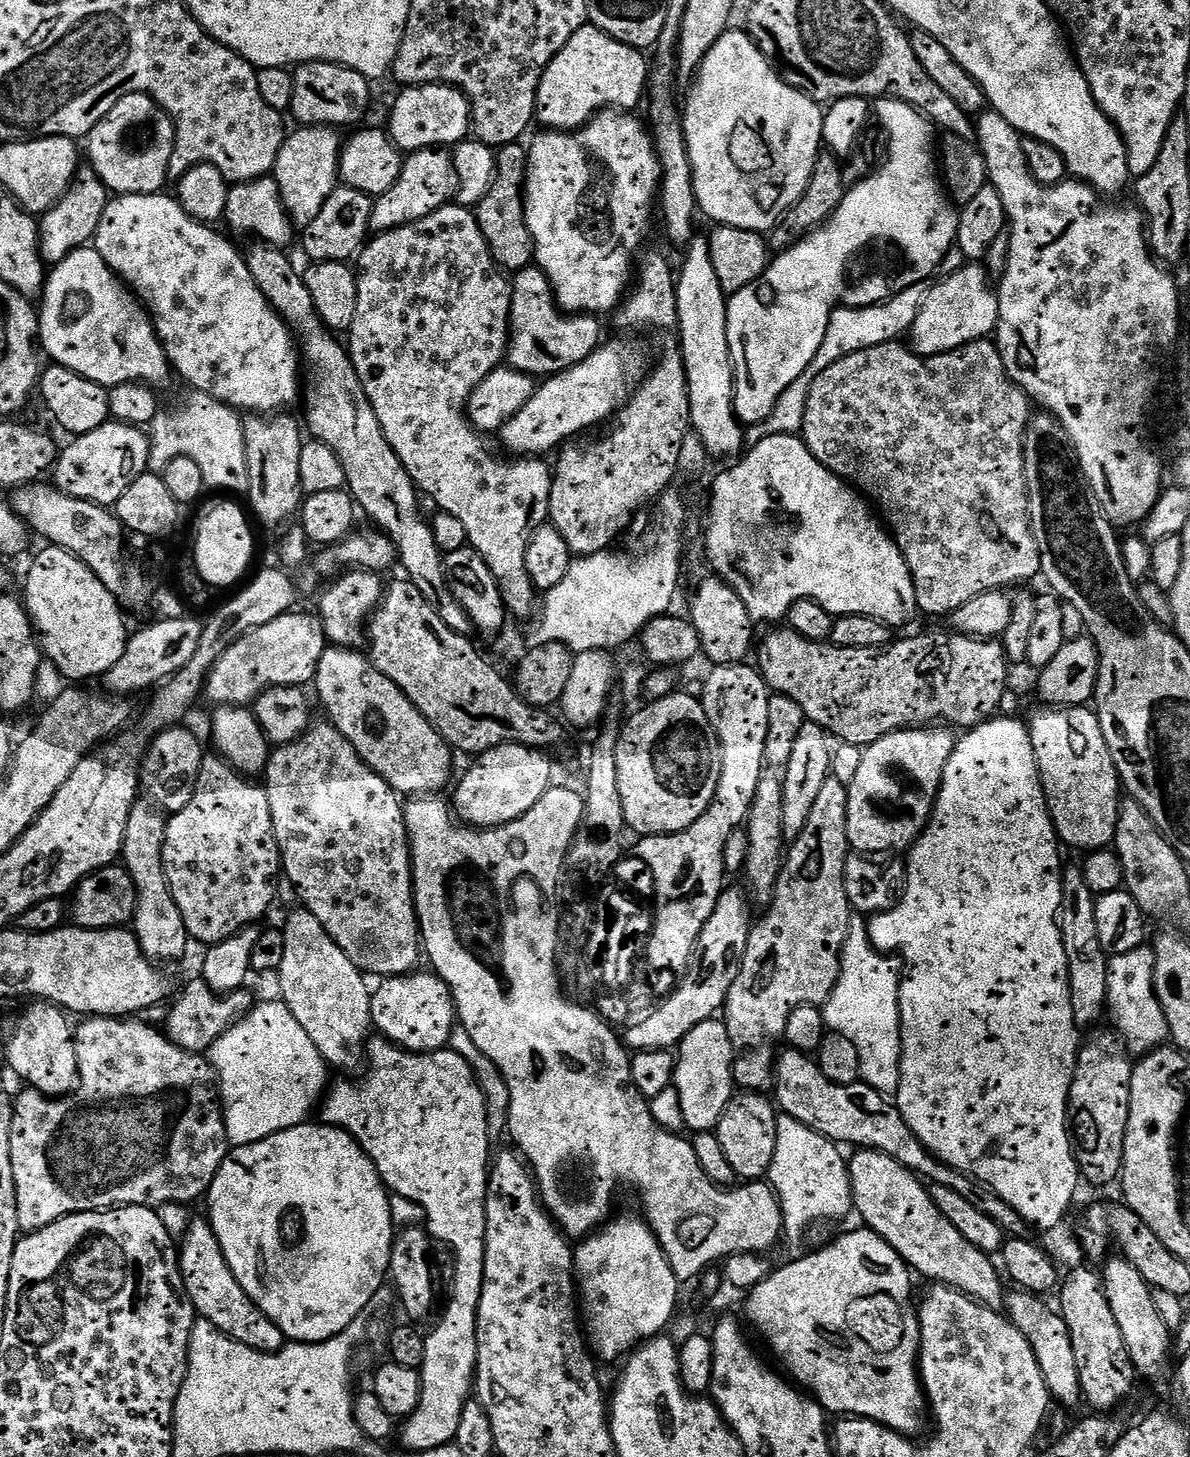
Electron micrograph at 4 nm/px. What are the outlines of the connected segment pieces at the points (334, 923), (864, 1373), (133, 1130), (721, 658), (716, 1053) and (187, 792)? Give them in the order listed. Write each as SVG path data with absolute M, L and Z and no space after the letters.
M331 722L323 723L313 723L308 731L294 742L279 745L269 755L268 764L262 773L262 786L270 798L270 818L274 822L274 838L278 842L283 875L288 875L289 882L300 891L299 903L307 908L310 914L314 914L318 922L322 922L322 930L326 930L326 934L334 938L342 954L346 954L346 958L350 958L350 962L354 962L354 966L359 968L361 973L369 977L376 976L375 978L409 975L417 971L419 964L416 963L422 960L422 941L412 890L412 849L408 846L404 804L388 783L356 753L352 743Z
M859 1227L817 1252L809 1251L798 1262L769 1271L768 1277L747 1293L748 1320L784 1363L783 1371L825 1413L840 1412L836 1414L844 1418L873 1420L895 1432L916 1434L912 1432L923 1430L930 1409L918 1371L920 1317L914 1300L912 1304L914 1276L877 1232Z
M94 1016L91 1018L81 1019L74 1028L74 1039L76 1041L76 1058L78 1060L78 1070L80 1071L80 1083L77 1084L75 1092L71 1092L69 1096L53 1098L51 1096L43 1096L40 1092L34 1091L30 1087L23 1089L21 1096L15 1097L12 1109L14 1110L14 1118L10 1126L10 1166L14 1170L14 1190L16 1191L16 1209L18 1210L18 1226L21 1233L37 1232L42 1230L47 1224L58 1222L64 1216L69 1216L75 1212L98 1212L106 1208L119 1208L127 1206L130 1208L151 1208L153 1210L163 1209L167 1205L187 1204L195 1205L195 1200L207 1197L210 1186L214 1182L214 1178L218 1174L218 1170L222 1166L222 1162L228 1157L230 1145L228 1143L228 1135L226 1134L226 1126L224 1125L224 1110L220 1102L220 1085L216 1083L216 1071L213 1070L211 1063L203 1055L187 1052L178 1046L174 1046L174 1042L168 1039L167 1035L159 1027L151 1028L148 1024L143 1024L140 1018L113 1018L110 1016Z
M708 574L708 577L705 578L704 581L701 582L700 585L697 586L696 588L696 593L693 594L692 596L692 601L689 602L688 604L688 612L687 615L690 617L692 625L694 626L694 630L698 630L698 638L700 639L700 651L702 653L703 659L708 659L709 660L709 665L712 666L723 666L725 664L742 664L745 663L749 659L748 655L751 654L753 655L754 652L754 640L752 644L752 620L754 624L754 616L752 613L752 616L750 613L748 613L748 608L746 605L743 604L742 601L742 596L741 593L736 592L732 589L732 587L727 584L724 580L721 580L719 576L715 574Z
M716 1018L702 1022L678 1045L674 1086L682 1106L684 1123L693 1133L711 1132L722 1118L722 1110L734 1095L732 1047L726 1026Z
M169 726L163 732L157 732L151 737L150 743L144 753L144 758L140 766L140 783L143 791L149 792L155 803L161 809L165 808L165 813L171 814L180 812L190 802L192 791L196 788L196 779L202 770L202 762L206 755L206 749L200 745L200 740L185 726Z

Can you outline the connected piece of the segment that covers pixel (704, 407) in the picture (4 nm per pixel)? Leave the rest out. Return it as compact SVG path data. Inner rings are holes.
M693 239L687 245L686 252L688 257L685 258L684 265L678 268L676 297L680 319L678 343L680 351L684 353L692 431L701 436L709 457L735 457L745 447L745 429L734 410L736 387L732 377L732 359L726 330L728 301L718 282L718 274L714 274L714 262L710 262L707 239Z

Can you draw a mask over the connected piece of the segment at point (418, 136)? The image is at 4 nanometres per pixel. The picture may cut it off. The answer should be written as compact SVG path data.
M451 84L408 86L392 104L392 117L386 131L401 153L411 154L423 148L455 146L470 136L472 118L467 96Z

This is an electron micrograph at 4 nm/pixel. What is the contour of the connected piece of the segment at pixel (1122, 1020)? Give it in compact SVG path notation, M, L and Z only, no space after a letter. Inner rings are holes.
M1145 946L1138 950L1130 950L1130 954L1118 954L1108 961L1108 1006L1107 1015L1112 1015L1115 1031L1120 1033L1124 1045L1133 1057L1139 1058L1156 1051L1169 1039L1168 1027L1166 1026L1166 1014L1162 1014L1162 1006L1156 997L1154 986L1154 954L1151 947Z

